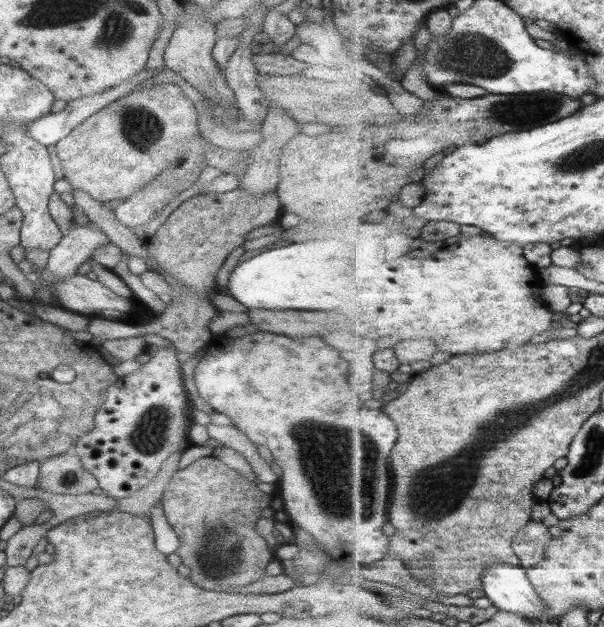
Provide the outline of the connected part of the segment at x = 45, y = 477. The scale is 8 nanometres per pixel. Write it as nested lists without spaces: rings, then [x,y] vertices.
[[[68,451],[53,455],[41,462],[35,487],[43,492],[80,495],[90,493],[98,487],[98,484],[97,479],[84,470],[77,455]]]

